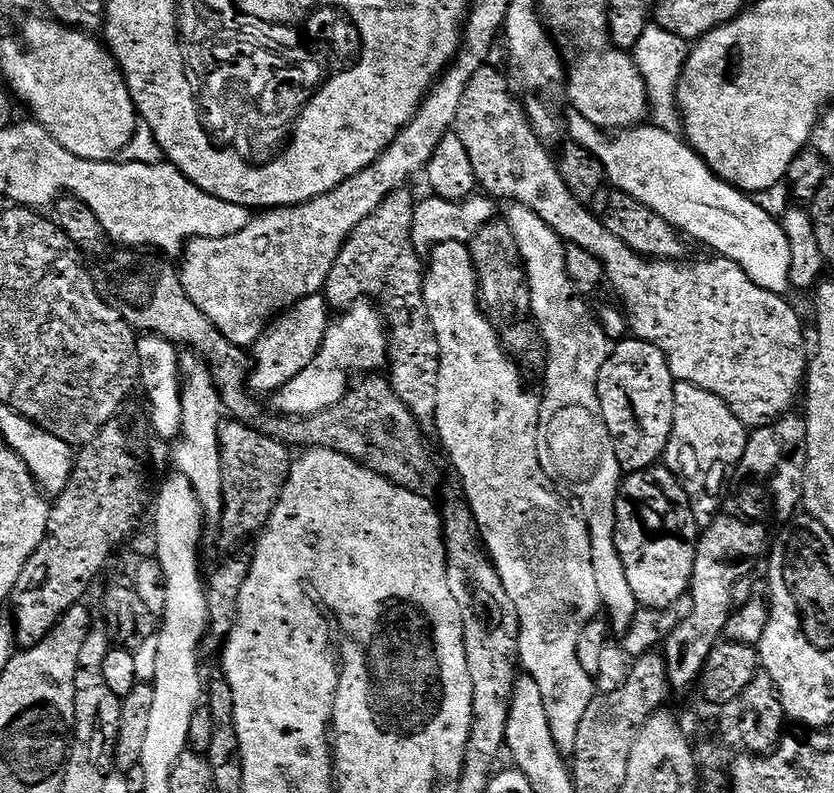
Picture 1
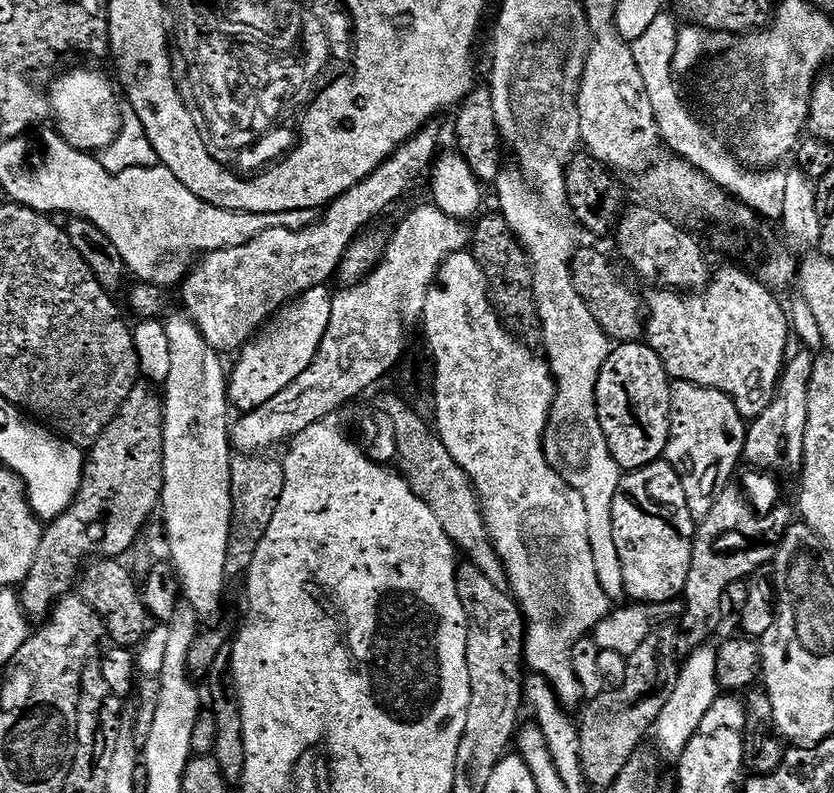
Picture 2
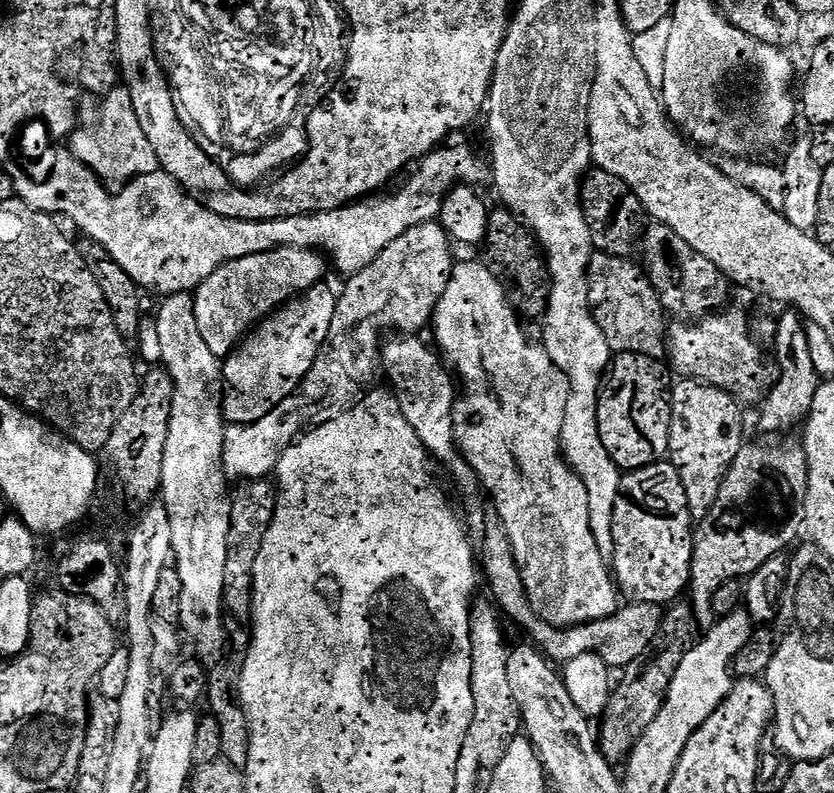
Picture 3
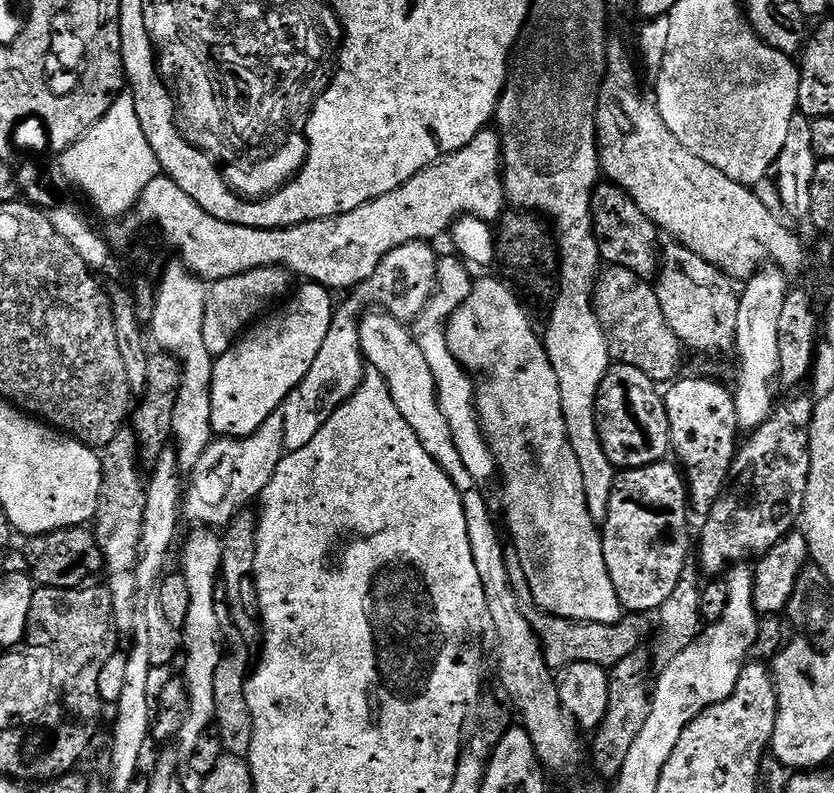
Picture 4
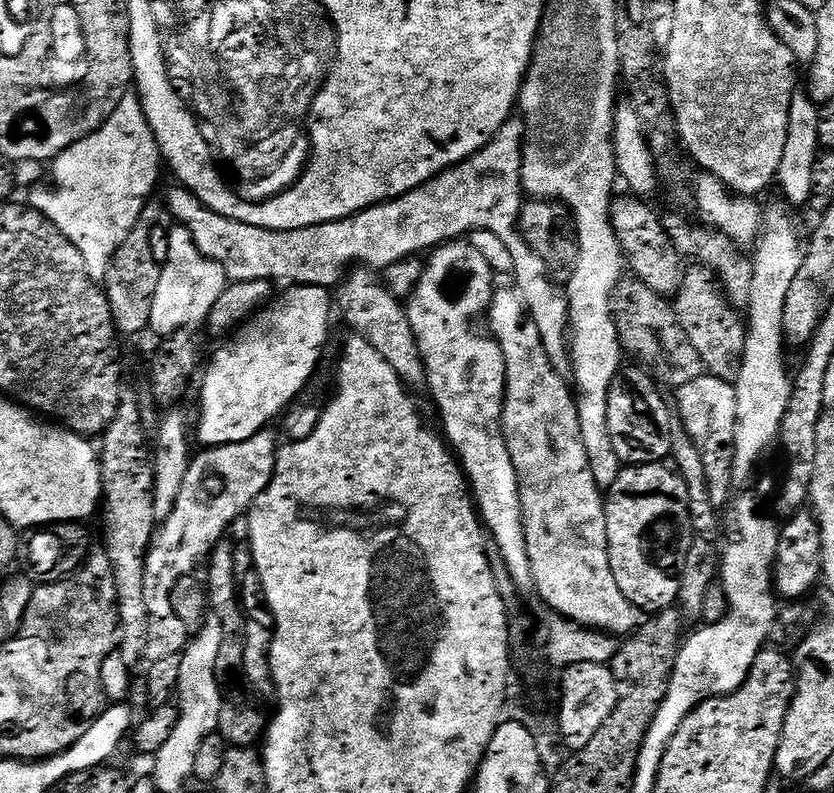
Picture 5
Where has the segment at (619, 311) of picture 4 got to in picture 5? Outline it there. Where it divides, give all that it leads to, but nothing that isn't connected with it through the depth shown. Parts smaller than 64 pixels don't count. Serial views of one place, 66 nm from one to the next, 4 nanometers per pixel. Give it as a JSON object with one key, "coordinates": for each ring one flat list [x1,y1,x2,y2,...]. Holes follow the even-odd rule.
{"coordinates":[[621,279,612,296,612,314,616,321,616,330,621,349,628,352,636,361,647,368,653,377,665,389,675,390,694,382,694,378,705,375,706,369,698,350,686,338,686,332,676,317,675,307,665,297,650,290,641,280]]}

